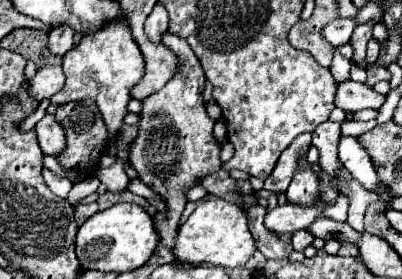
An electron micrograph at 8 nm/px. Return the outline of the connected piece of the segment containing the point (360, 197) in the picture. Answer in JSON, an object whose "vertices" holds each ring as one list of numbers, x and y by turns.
{"vertices":[[350,181,350,183,344,183,340,187,340,193,348,193,350,195,350,211,348,211,348,225,352,229,356,229,358,233,364,232,364,217,366,207,374,201,378,201,376,193,370,193,366,191,360,183,356,181]]}

